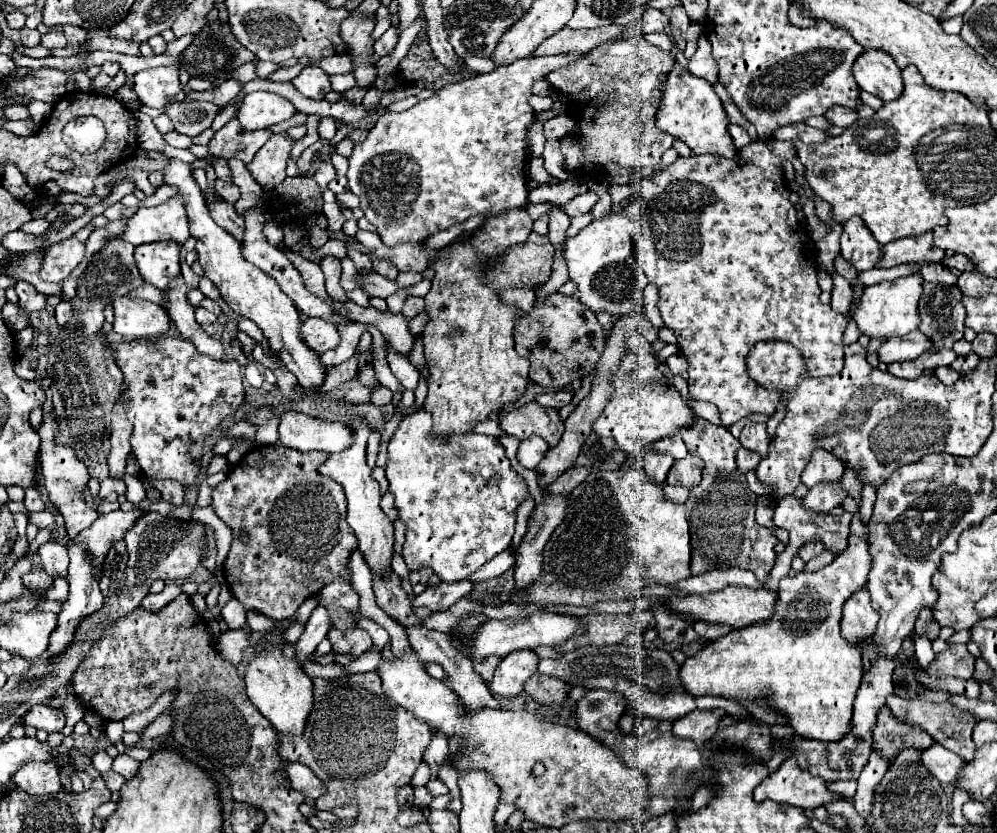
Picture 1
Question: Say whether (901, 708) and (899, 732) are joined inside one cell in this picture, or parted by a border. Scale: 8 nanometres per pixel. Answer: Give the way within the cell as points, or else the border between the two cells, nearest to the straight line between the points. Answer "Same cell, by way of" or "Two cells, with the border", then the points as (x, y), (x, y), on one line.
Two cells, with the border (885, 706), (891, 711), (891, 716), (894, 716), (899, 722), (924, 729), (924, 731), (927, 731), (932, 736), (935, 742)

